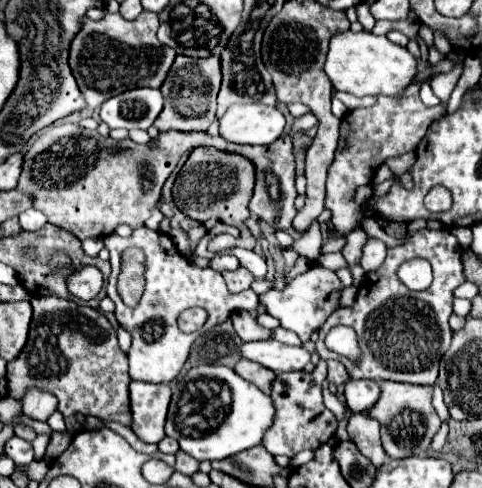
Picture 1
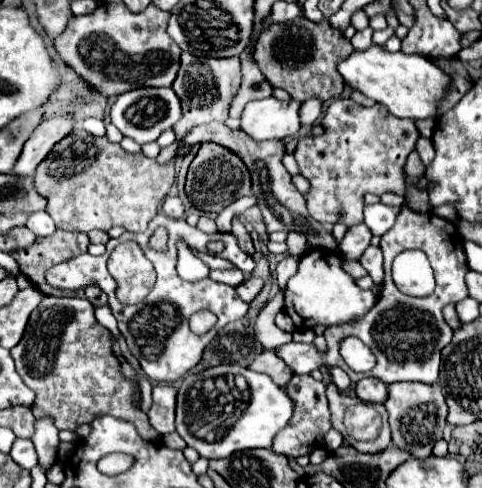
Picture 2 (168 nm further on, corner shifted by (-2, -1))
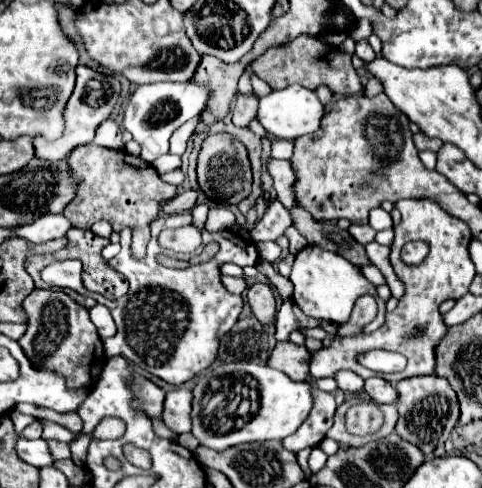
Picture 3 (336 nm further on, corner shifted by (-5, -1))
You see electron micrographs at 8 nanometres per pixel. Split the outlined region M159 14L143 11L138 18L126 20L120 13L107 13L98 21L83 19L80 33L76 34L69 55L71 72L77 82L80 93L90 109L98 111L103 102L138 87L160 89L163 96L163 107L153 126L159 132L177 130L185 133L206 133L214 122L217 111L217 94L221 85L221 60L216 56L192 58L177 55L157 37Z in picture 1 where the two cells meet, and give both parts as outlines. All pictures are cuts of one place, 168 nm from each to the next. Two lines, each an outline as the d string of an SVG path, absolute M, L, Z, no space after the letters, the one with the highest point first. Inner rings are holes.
M143 11L138 18L126 20L120 13L107 13L98 21L83 19L69 55L71 72L90 109L98 111L103 102L138 87L159 89L169 74L177 52L157 37L159 14Z
M176 55L169 74L162 83L163 107L153 126L159 132L177 130L185 133L206 133L214 122L217 111L217 94L221 85L221 60L216 56L192 58Z

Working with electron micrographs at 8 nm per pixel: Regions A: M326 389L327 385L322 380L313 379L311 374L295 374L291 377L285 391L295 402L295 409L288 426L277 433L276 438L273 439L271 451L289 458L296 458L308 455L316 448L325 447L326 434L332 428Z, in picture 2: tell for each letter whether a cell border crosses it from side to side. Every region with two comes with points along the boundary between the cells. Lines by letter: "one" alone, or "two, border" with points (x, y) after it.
A: one

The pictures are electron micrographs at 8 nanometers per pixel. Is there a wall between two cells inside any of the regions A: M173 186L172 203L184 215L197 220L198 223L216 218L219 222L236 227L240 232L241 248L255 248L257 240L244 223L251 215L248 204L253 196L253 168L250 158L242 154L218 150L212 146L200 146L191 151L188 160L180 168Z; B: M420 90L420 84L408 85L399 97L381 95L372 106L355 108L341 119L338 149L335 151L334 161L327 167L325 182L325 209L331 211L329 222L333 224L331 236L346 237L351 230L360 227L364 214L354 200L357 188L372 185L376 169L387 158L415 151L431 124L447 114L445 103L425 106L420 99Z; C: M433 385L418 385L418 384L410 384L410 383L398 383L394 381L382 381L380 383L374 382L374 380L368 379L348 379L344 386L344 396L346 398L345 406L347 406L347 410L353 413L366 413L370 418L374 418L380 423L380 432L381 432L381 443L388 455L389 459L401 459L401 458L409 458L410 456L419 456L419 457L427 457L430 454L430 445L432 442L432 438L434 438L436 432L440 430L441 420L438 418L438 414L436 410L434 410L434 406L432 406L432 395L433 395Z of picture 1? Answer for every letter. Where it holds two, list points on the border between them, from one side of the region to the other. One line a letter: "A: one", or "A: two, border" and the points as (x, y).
A: one
B: one
C: two, border (378, 383), (379, 397), (366, 412)

